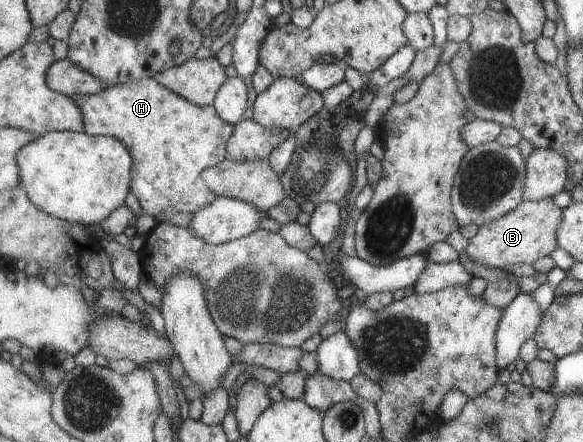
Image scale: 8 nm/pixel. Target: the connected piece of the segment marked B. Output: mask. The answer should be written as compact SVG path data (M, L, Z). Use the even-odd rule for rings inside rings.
M552 197L522 201L516 210L480 226L478 233L469 239L462 254L485 267L508 268L516 263L533 264L537 259L549 256L557 249L558 229L563 223L563 208Z

